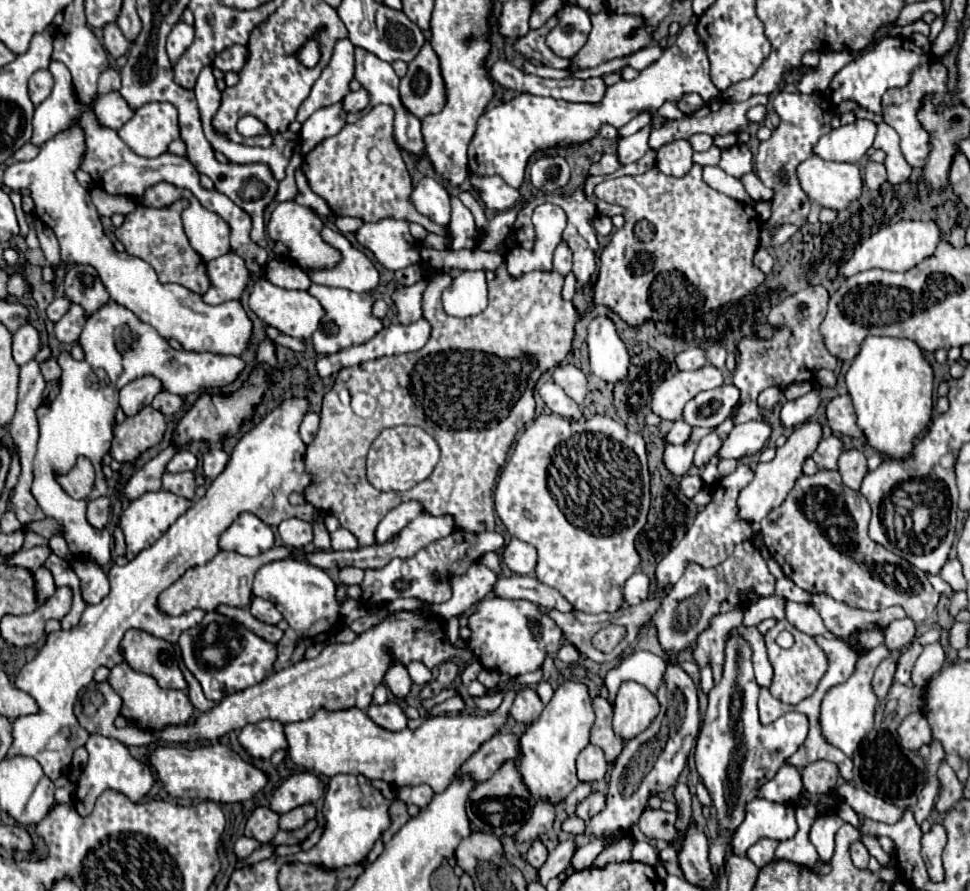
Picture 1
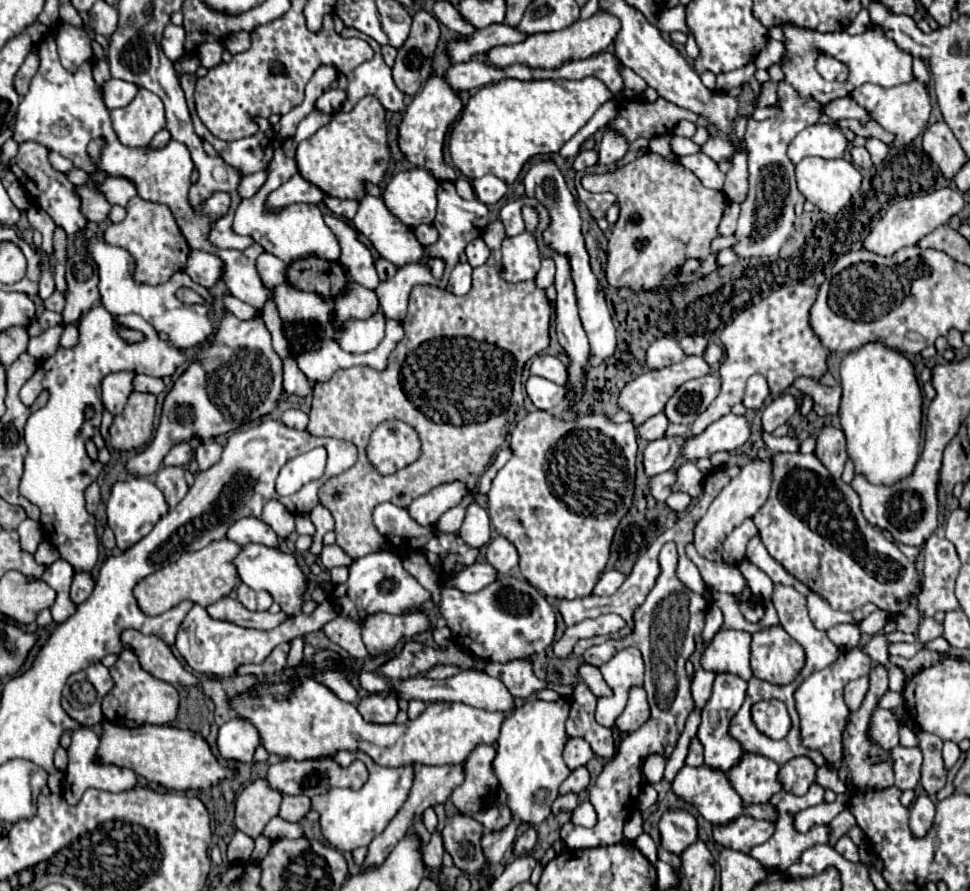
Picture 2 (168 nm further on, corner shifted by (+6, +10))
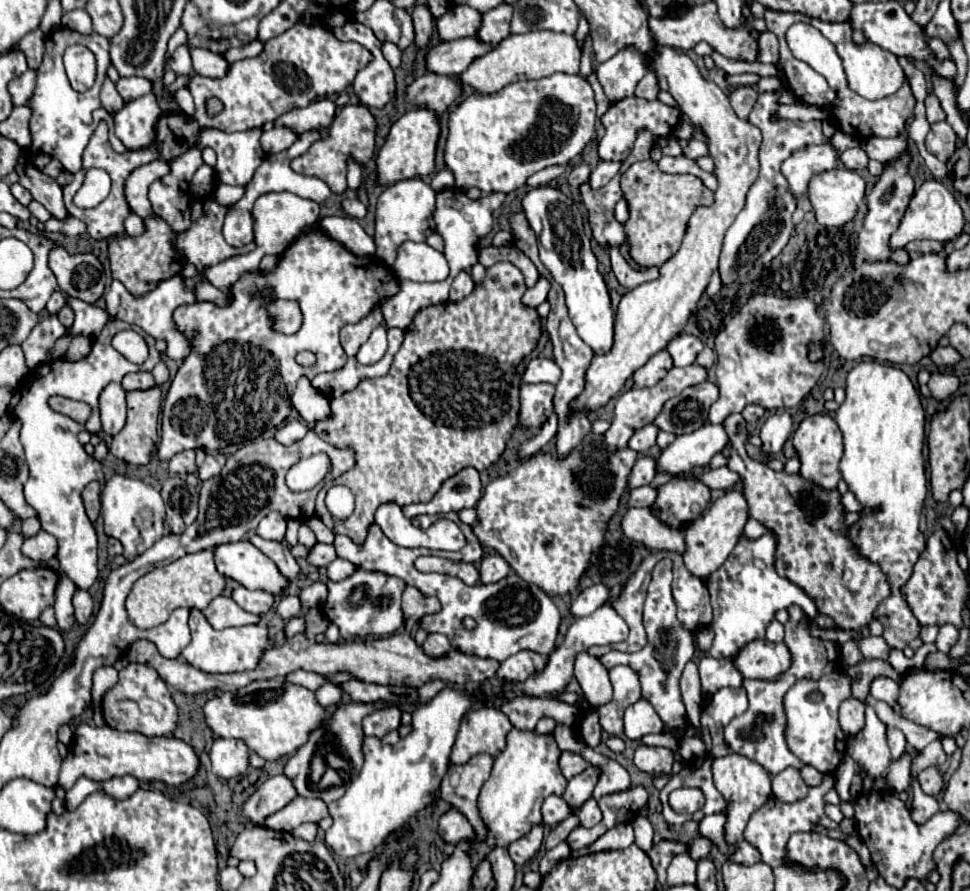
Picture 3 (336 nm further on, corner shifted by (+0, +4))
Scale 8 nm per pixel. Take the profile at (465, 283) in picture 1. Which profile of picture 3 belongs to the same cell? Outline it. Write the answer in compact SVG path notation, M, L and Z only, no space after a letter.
M461 271L461 273L453 279L449 301L461 301L461 299L465 299L465 297L473 291L473 287L475 287L475 283L473 283L471 275L469 275L467 271Z

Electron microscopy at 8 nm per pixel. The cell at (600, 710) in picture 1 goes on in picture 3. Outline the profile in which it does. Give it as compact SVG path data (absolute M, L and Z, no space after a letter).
M595 709L587 711L581 721L579 721L579 737L589 745L589 747L597 747L601 743L601 725L599 725L599 717L595 713Z

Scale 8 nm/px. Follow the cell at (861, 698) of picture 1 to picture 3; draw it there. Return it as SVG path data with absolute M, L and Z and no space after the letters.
M833 671L819 681L801 679L785 695L787 713L787 745L805 765L813 765L821 773L833 773L847 751L847 735L839 725L839 705L851 697L851 683L845 671Z

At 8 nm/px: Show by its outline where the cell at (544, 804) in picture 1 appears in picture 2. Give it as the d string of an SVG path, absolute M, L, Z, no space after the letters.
M513 821L507 825L507 829L501 829L499 833L485 833L481 839L481 849L485 855L487 865L495 865L503 859L503 853L511 849L513 841L517 837L517 823Z

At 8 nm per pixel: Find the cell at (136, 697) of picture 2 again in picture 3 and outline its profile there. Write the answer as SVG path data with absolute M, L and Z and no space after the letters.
M129 663L119 671L119 681L103 697L105 723L117 731L137 731L147 737L163 737L177 727L177 705L165 681L147 665Z

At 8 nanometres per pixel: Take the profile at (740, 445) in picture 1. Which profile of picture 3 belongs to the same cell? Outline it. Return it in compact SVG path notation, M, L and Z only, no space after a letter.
M703 425L689 435L679 435L657 459L657 471L687 473L709 465L709 461L729 445L723 425Z

